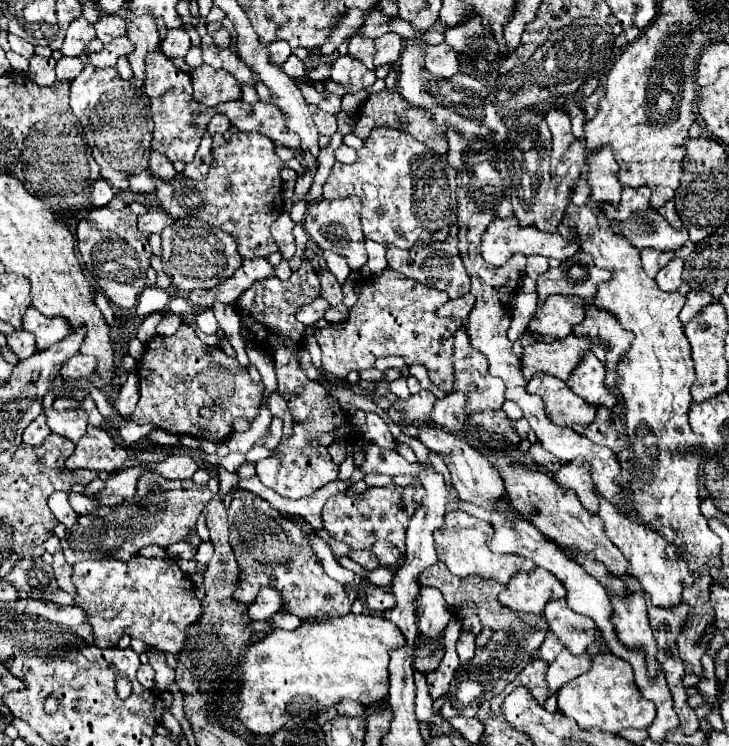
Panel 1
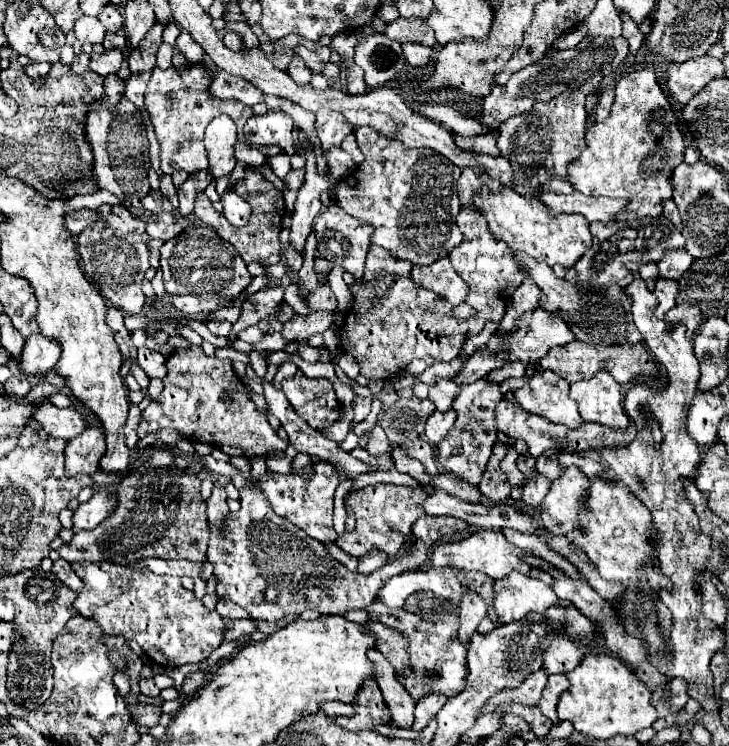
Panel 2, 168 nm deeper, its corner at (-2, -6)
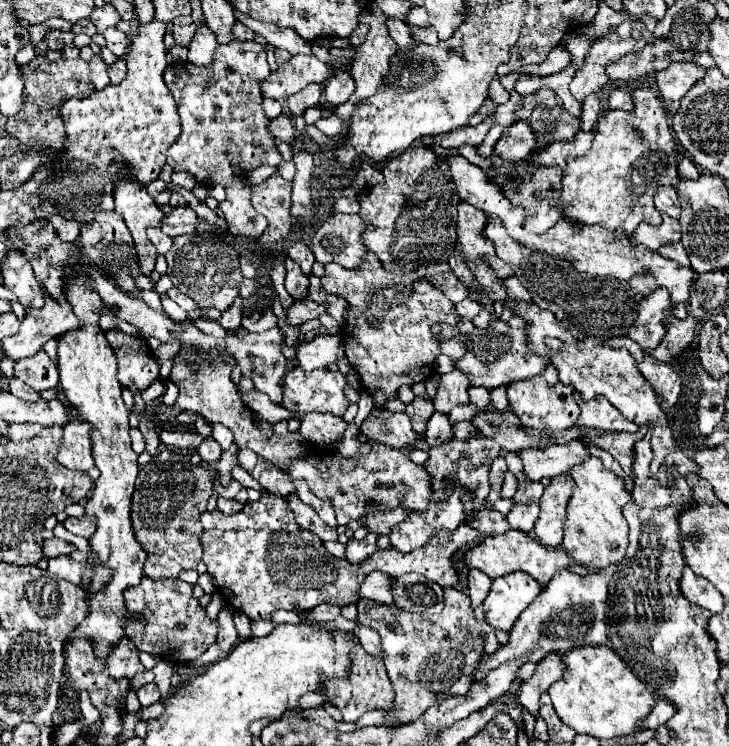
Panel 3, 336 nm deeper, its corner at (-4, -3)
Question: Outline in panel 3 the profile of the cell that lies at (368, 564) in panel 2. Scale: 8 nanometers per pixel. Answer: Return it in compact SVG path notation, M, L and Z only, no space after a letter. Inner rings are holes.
M367 534L363 540L351 540L347 544L347 560L351 564L361 564L363 560L367 560L367 556L375 554L379 550L377 546L377 536L375 534Z

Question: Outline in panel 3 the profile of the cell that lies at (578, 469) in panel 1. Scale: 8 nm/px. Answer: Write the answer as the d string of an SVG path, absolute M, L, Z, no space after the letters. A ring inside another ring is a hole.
M555 476L551 484L545 488L541 496L541 512L535 522L535 536L545 546L561 546L563 540L563 520L565 520L565 508L567 500L571 498L571 492L575 488L575 482L571 476Z

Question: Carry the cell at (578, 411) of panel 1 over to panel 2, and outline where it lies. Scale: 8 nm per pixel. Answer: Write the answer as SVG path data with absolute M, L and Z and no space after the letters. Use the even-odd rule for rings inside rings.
M535 371L527 385L515 389L515 401L533 415L541 415L551 423L579 427L581 415L577 403L569 399L569 383L553 371Z

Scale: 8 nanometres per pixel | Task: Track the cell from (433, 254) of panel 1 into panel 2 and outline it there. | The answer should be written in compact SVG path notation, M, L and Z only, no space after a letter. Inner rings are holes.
M447 257L439 259L437 263L431 263L427 267L415 267L411 279L417 285L435 291L443 299L447 299L451 305L463 303L465 295L469 291L469 287L465 287L465 281L457 275L457 271L453 271Z

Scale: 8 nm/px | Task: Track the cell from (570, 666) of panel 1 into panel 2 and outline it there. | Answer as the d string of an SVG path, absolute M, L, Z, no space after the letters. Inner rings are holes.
M553 675L549 677L545 689L543 689L543 697L541 697L541 703L539 703L539 709L541 713L553 721L553 725L559 723L557 719L557 713L555 713L555 705L557 705L557 699L561 695L561 691L565 691L565 687L569 687L567 683L567 677L565 675Z

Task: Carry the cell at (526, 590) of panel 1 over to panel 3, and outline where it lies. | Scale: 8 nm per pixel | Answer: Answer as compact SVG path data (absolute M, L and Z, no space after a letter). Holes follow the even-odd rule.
M511 572L495 578L491 592L483 602L487 624L509 632L519 614L535 600L535 596L539 596L539 592L543 592L543 586L525 572Z

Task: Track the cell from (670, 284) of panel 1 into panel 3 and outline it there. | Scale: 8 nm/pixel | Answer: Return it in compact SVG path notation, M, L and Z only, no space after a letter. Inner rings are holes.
M663 288L655 290L653 294L645 296L637 304L639 318L629 328L627 336L635 340L643 350L653 350L659 346L661 338L665 336L665 324L663 324L663 308L667 306L667 294Z

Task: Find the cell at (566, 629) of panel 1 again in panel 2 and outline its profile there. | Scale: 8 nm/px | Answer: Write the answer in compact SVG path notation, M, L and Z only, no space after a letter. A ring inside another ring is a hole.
M555 637L547 649L547 653L543 655L543 669L549 675L555 673L569 673L577 667L577 663L581 663L581 657L589 653L589 651L581 651L577 645L569 643L569 639L565 637Z

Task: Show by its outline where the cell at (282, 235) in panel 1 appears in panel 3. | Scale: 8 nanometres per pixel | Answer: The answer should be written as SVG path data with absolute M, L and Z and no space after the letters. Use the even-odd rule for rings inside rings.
M291 258L285 260L285 268L287 268L287 276L285 276L285 288L287 288L287 292L295 300L303 300L305 294L307 294L307 286L309 286L307 276L303 276L303 270Z

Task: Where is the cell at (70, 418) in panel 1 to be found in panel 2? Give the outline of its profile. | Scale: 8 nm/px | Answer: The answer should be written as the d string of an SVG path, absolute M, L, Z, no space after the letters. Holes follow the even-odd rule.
M43 401L39 407L35 407L33 419L39 421L51 437L65 441L73 439L73 435L79 435L85 429L85 421L73 407L59 409L51 401Z

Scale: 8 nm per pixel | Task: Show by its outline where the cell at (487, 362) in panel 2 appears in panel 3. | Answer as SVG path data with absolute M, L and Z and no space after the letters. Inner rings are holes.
M457 368L445 376L441 376L441 384L437 390L437 396L433 400L437 412L449 412L457 404L469 402L469 396L465 396L465 390L469 388L467 376L463 372L457 372Z

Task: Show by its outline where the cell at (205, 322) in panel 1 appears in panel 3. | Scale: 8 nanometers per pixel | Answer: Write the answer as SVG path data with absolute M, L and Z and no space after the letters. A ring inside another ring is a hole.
M241 298L241 306L239 306L239 304L233 304L227 312L221 314L219 324L221 324L227 332L233 332L235 328L241 326L241 316L243 316L243 298Z

